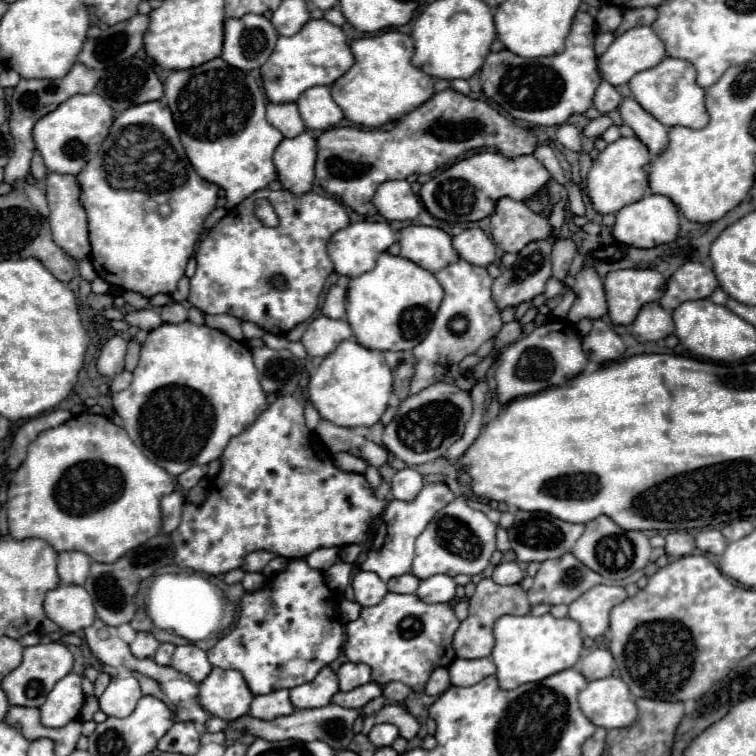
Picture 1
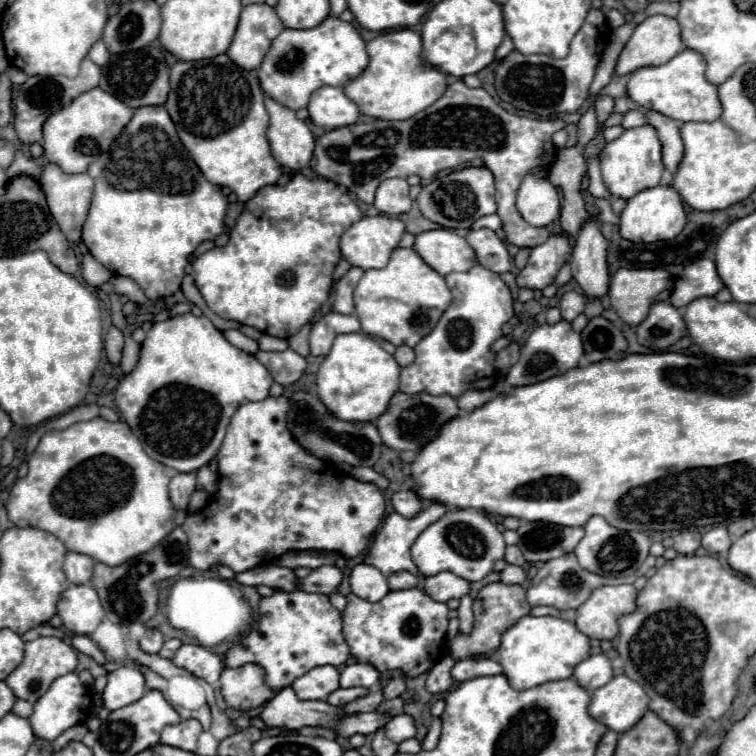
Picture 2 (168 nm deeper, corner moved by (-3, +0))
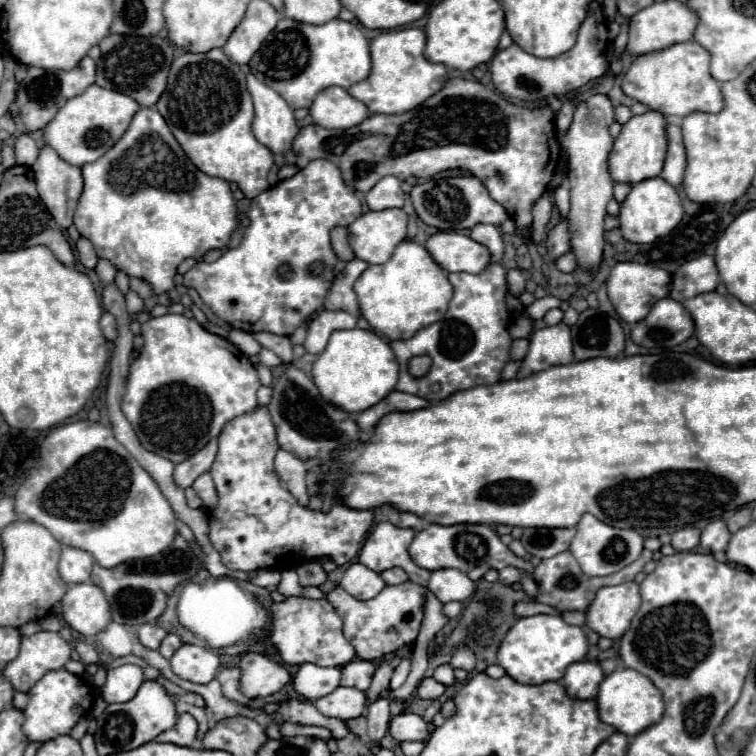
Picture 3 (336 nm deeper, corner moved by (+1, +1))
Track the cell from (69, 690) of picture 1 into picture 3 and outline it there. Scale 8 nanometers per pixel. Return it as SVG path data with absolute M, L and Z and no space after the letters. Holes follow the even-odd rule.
M65 669L47 671L31 687L31 691L27 695L29 695L29 703L23 711L25 713L23 731L31 743L45 743L59 735L67 735L75 727L75 723L93 707L93 701L95 701L91 687L81 677L77 677Z

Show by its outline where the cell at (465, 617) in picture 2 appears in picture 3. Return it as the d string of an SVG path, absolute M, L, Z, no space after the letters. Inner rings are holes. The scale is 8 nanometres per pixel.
M461 647L461 649L453 655L453 659L449 661L449 665L451 665L453 669L465 669L467 673L471 673L471 671L475 669L475 655L473 655L473 651L471 651L469 647Z

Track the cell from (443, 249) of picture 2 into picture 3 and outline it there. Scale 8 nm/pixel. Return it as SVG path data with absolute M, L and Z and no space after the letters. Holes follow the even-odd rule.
M437 231L427 239L425 247L447 273L465 271L477 275L491 265L489 249L457 231Z

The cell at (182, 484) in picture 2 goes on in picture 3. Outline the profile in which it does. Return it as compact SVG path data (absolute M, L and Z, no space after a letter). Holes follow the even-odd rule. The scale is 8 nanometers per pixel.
M211 439L201 451L197 451L197 455L191 455L189 459L185 459L185 463L177 463L175 465L175 483L179 487L189 487L193 485L193 481L201 475L201 473L207 473L213 459L215 459L215 453L217 453L217 439Z

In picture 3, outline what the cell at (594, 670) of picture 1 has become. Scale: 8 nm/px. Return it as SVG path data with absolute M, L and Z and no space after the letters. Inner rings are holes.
M591 661L573 663L567 667L563 675L565 691L569 691L573 699L595 699L603 677L605 675L597 663L591 663Z

